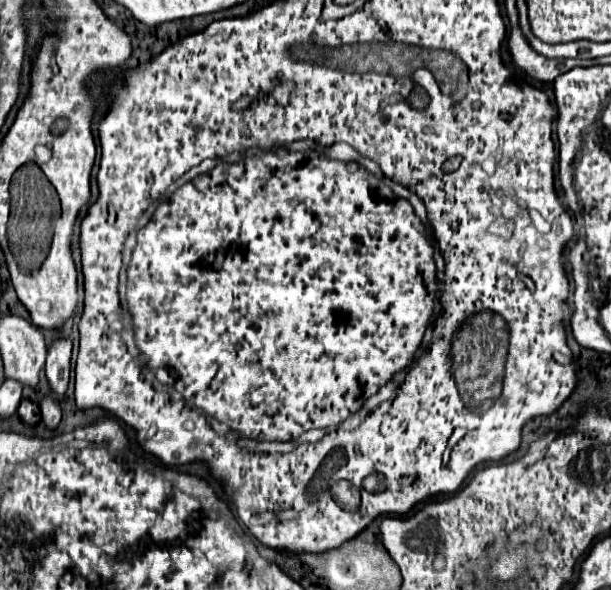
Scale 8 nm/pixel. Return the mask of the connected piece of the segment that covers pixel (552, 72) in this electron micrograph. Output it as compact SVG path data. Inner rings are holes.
M513 19L511 21L511 35L509 35L509 51L513 57L513 63L523 69L529 77L539 79L539 81L553 81L557 75L565 73L563 59L547 59L541 53L537 53L527 39L521 33L519 23Z

